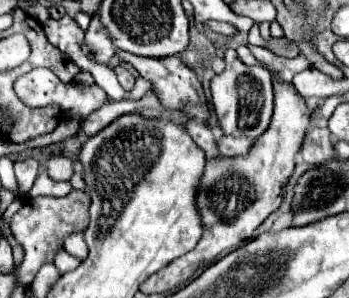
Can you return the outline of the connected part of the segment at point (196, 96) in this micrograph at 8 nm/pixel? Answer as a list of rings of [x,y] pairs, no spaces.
[[[116,50],[116,58],[120,62],[128,62],[132,64],[138,74],[148,80],[152,84],[152,94],[160,100],[162,106],[166,108],[184,108],[186,112],[190,112],[190,116],[194,118],[202,118],[208,120],[208,104],[206,104],[206,96],[202,90],[202,84],[198,80],[198,76],[180,62],[178,56],[166,56],[166,58],[146,58],[146,56],[136,56],[124,50]]]

